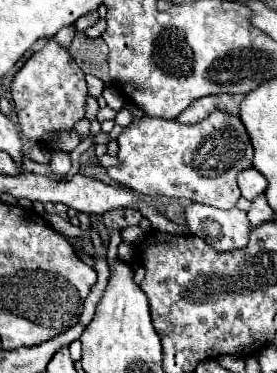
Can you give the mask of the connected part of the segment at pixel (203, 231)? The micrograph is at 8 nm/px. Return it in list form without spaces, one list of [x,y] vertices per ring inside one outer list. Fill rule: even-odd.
[[[198,203],[186,207],[186,221],[190,231],[204,239],[216,251],[234,251],[244,249],[250,235],[250,223],[246,213],[240,209],[214,209]]]

